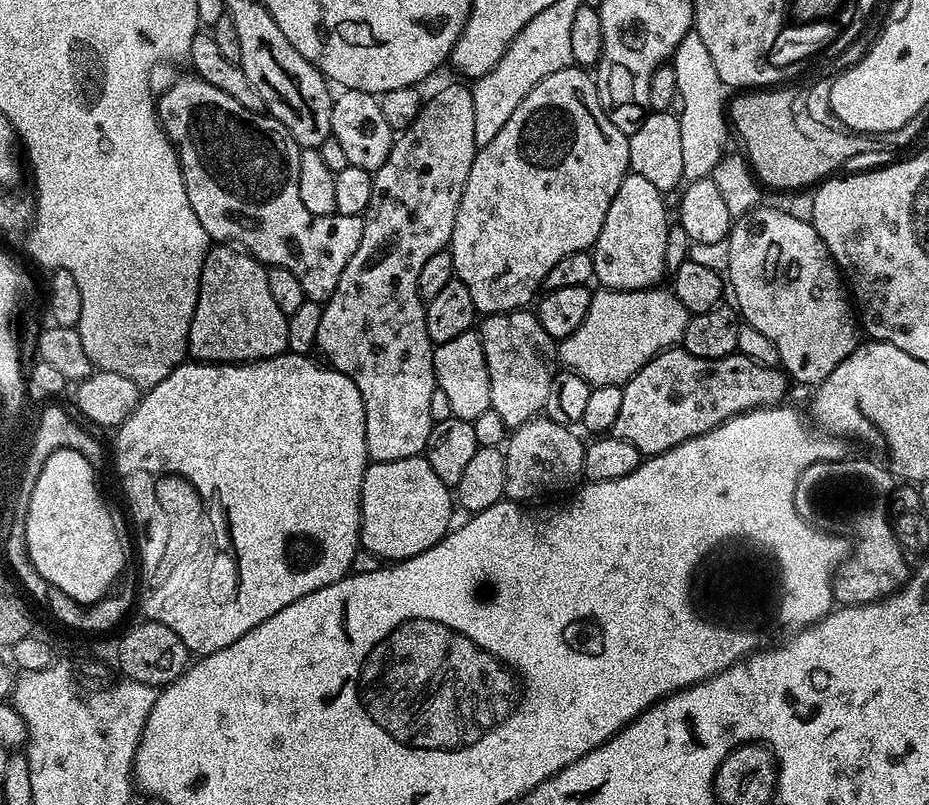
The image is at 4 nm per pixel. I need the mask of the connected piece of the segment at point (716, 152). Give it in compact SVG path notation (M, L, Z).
M693 30L688 32L682 42L678 42L676 51L670 57L670 67L674 70L674 78L678 78L676 94L682 95L684 109L680 114L682 130L682 170L684 180L709 179L718 166L718 162L726 154L724 148L730 136L730 120L726 115L726 86L718 78L718 70L714 70L714 61L710 59L702 38Z

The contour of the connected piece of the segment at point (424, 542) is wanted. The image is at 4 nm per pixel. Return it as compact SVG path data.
M423 455L398 458L394 462L369 463L362 478L360 495L360 548L374 555L380 562L399 562L409 560L434 546L442 537L448 535L452 524L454 496L449 485L434 474L430 462Z

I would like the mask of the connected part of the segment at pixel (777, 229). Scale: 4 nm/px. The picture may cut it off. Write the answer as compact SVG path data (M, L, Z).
M764 207L753 208L733 223L726 241L730 254L726 280L731 295L732 292L736 295L734 304L743 323L754 326L758 334L766 334L766 338L774 342L774 350L778 350L780 359L779 367L795 383L797 380L800 384L815 386L822 383L832 373L834 366L838 366L838 362L842 362L842 358L846 358L846 354L850 354L861 343L858 316L846 291L842 273L828 253L826 242L822 242L816 227L802 222L802 218L790 218L783 207Z

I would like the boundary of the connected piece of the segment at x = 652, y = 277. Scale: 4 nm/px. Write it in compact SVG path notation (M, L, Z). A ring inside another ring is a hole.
M629 171L622 178L622 186L618 186L610 210L606 210L606 222L602 222L602 230L590 249L594 280L601 289L629 292L661 283L660 275L668 260L668 208L664 200L665 193L637 172Z

